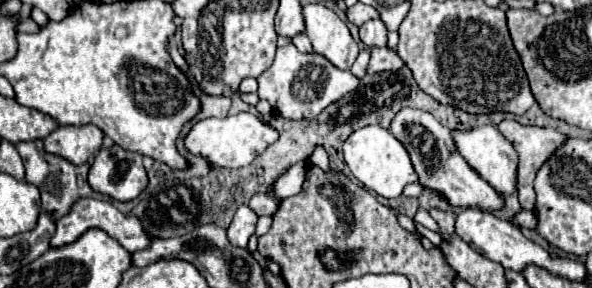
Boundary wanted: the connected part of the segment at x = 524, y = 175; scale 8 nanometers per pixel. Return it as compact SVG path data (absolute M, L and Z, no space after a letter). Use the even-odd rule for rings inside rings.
M502 120L498 124L500 134L514 146L518 154L518 200L520 206L526 210L534 208L534 174L538 172L538 166L554 154L558 146L566 140L564 134L552 128L538 128L538 126L522 126L516 120Z

